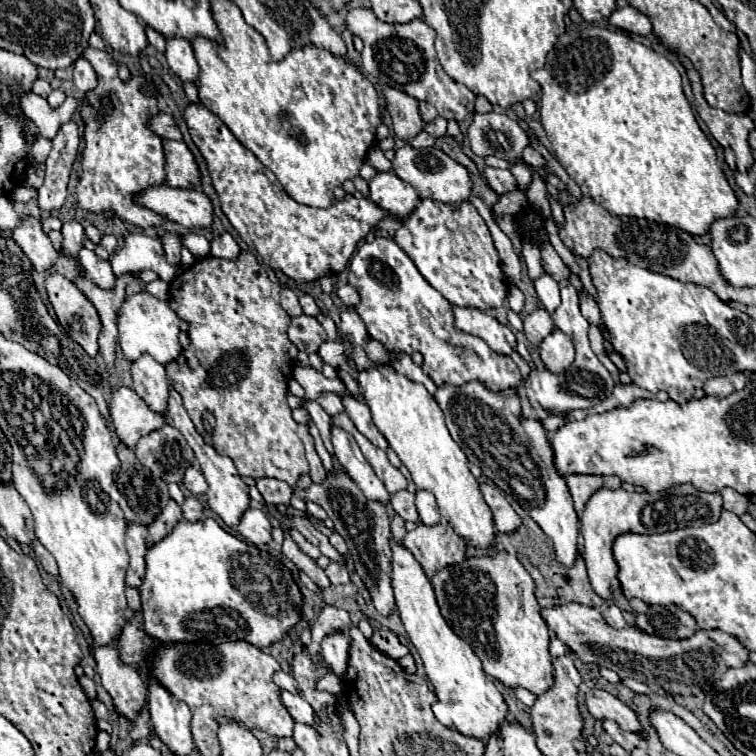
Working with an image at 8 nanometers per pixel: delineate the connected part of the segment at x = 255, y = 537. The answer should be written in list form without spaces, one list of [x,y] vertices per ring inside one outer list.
[[[248,508],[236,528],[240,532],[240,536],[254,544],[254,546],[262,546],[262,544],[270,544],[272,542],[272,536],[270,536],[270,520],[268,520],[268,514],[260,508]]]

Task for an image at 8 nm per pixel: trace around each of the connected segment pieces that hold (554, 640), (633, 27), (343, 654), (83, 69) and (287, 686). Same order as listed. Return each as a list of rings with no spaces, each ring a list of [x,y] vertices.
[[[549,630],[549,635],[550,635],[549,651],[553,658],[568,653],[569,651],[568,648],[557,638],[557,636],[552,630]]]
[[[626,6],[626,8],[618,8],[614,10],[614,14],[608,18],[608,22],[616,28],[622,28],[626,32],[632,34],[640,34],[640,36],[648,36],[652,32],[652,24],[648,20],[646,14],[642,14],[640,10]]]
[[[334,632],[322,640],[320,654],[336,676],[344,676],[348,670],[350,644],[352,644],[352,638],[342,632]]]
[[[78,58],[76,64],[74,64],[74,84],[80,92],[90,92],[98,86],[98,80],[96,80],[96,72],[94,68],[90,66],[88,60],[84,58]]]
[[[278,670],[278,672],[274,674],[274,684],[276,684],[278,688],[282,688],[282,690],[288,690],[288,692],[298,692],[298,690],[296,690],[296,682],[294,682],[294,678],[292,678],[290,674],[282,672],[282,670]]]

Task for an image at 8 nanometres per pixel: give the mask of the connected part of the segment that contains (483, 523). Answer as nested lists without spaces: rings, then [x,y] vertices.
[[[374,362],[370,370],[358,372],[358,386],[368,404],[376,428],[384,434],[390,448],[398,454],[402,464],[410,470],[418,488],[434,492],[442,518],[446,518],[454,530],[478,548],[488,548],[494,538],[494,522],[488,504],[484,502],[478,482],[468,468],[468,458],[462,448],[450,438],[444,424],[444,414],[428,394],[422,382],[412,382],[404,374],[396,372],[392,364]]]

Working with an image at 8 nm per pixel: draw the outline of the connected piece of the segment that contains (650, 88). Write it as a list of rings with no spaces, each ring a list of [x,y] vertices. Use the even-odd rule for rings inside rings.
[[[588,26],[588,28],[576,28],[576,30],[568,30],[562,36],[558,36],[554,48],[548,54],[548,60],[544,64],[544,68],[534,70],[532,78],[540,84],[542,88],[542,98],[540,98],[540,122],[548,134],[548,140],[552,142],[552,148],[556,152],[556,158],[560,160],[560,164],[564,166],[564,170],[568,172],[568,176],[582,188],[584,196],[590,196],[594,202],[598,202],[600,206],[604,206],[610,214],[614,216],[630,216],[630,218],[646,218],[646,220],[654,220],[654,222],[662,222],[662,224],[670,224],[674,228],[686,230],[692,236],[702,236],[710,230],[712,222],[728,218],[736,212],[738,208],[738,200],[734,190],[730,188],[722,166],[716,158],[716,152],[708,140],[708,136],[700,130],[694,110],[690,106],[690,102],[686,100],[684,92],[682,92],[682,76],[676,70],[676,66],[664,56],[654,52],[650,46],[644,46],[640,42],[636,42],[634,38],[630,38],[624,32],[618,30],[610,30],[610,28],[602,28],[602,26]]]

